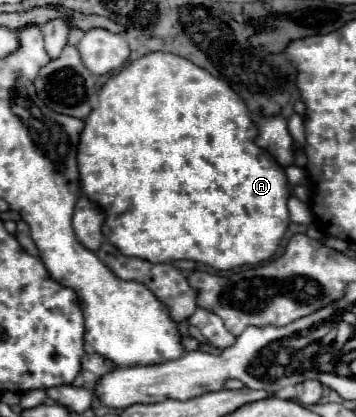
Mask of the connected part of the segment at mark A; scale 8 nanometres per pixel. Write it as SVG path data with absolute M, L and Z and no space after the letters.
M152 52L134 60L132 64L122 68L120 74L112 76L102 86L98 94L98 104L86 120L78 150L80 150L78 166L80 166L82 190L88 198L92 198L96 204L100 204L106 210L106 222L102 232L122 254L144 258L148 262L194 260L194 262L212 266L214 270L234 270L240 266L256 266L264 260L270 260L276 254L280 240L290 224L286 204L292 190L290 190L284 166L280 166L264 148L256 144L256 126L248 114L244 100L238 98L238 94L224 80L214 78L212 74L208 74L208 70L196 66L194 62L182 56Z

